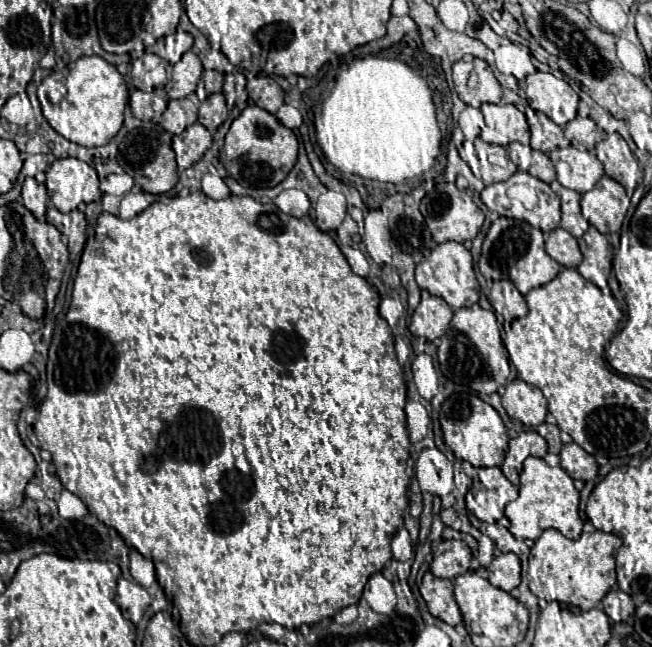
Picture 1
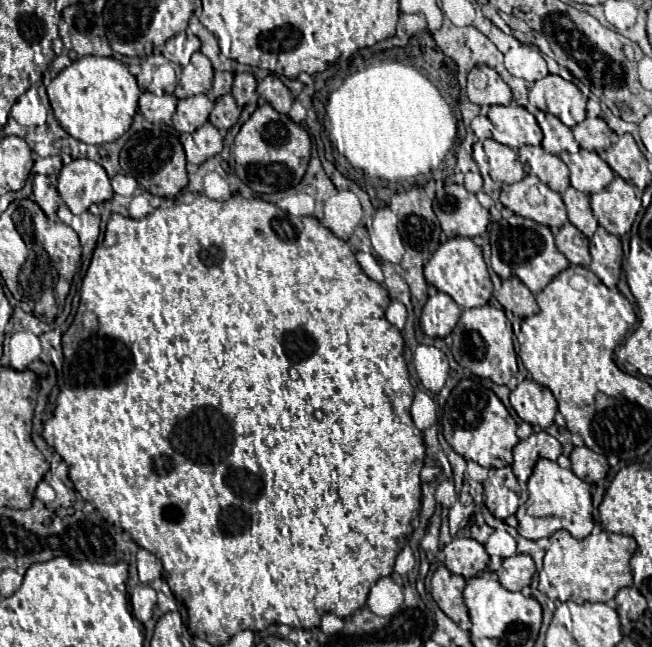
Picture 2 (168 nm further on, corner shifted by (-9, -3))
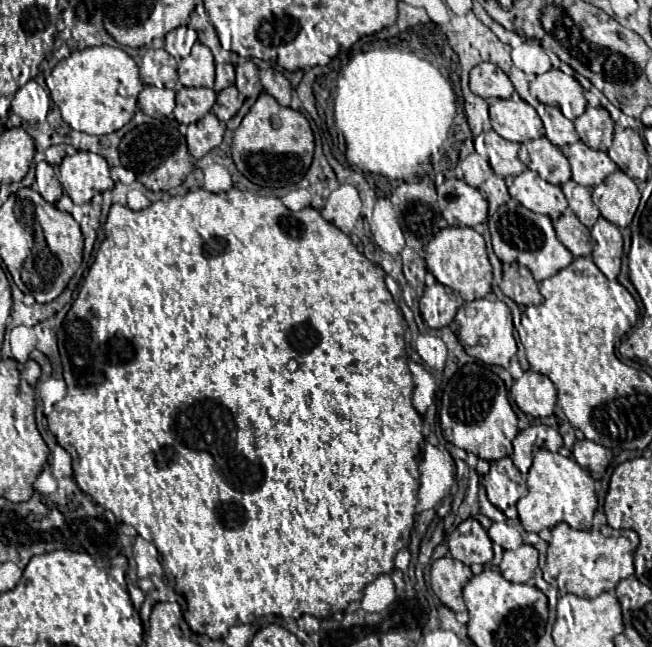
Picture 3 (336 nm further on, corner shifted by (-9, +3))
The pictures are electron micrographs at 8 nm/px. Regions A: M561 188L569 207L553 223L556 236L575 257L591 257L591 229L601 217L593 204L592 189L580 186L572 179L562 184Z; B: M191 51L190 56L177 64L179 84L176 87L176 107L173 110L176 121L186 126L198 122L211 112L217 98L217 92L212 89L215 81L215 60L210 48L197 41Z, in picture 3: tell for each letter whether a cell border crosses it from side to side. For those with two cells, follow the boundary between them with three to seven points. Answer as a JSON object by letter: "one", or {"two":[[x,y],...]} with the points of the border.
{"A":{"two":[[569,206],[571,211],[590,229]]},"B":{"two":[[178,84],[195,86],[211,88]]}}

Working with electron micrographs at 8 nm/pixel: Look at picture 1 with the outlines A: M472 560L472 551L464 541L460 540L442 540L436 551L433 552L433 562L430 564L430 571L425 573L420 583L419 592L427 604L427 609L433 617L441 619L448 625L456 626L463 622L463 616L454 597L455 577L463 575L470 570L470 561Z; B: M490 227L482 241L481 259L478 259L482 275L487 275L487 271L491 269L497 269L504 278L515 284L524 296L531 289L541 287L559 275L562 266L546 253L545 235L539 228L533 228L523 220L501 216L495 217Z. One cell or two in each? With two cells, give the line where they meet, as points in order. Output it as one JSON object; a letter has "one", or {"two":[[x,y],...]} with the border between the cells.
{"A":{"two":[[429,572],[441,578],[452,581]]},"B":"one"}

